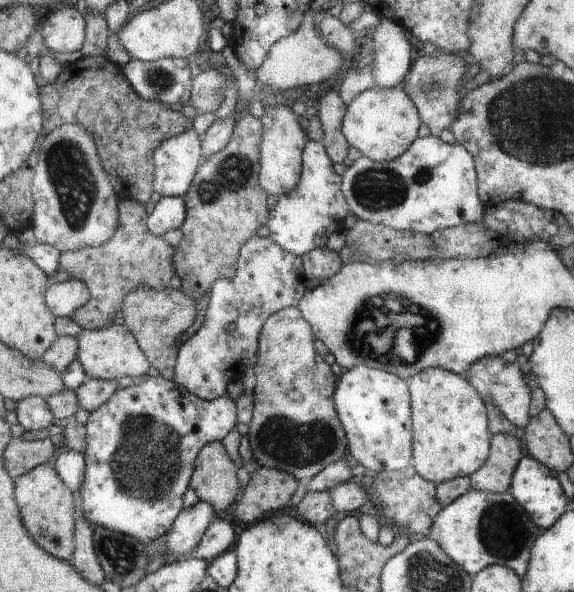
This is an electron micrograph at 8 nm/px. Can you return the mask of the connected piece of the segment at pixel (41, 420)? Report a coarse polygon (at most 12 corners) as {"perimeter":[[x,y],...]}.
{"perimeter":[[22,399],[16,409],[27,430],[47,429],[57,419],[48,399]]}

